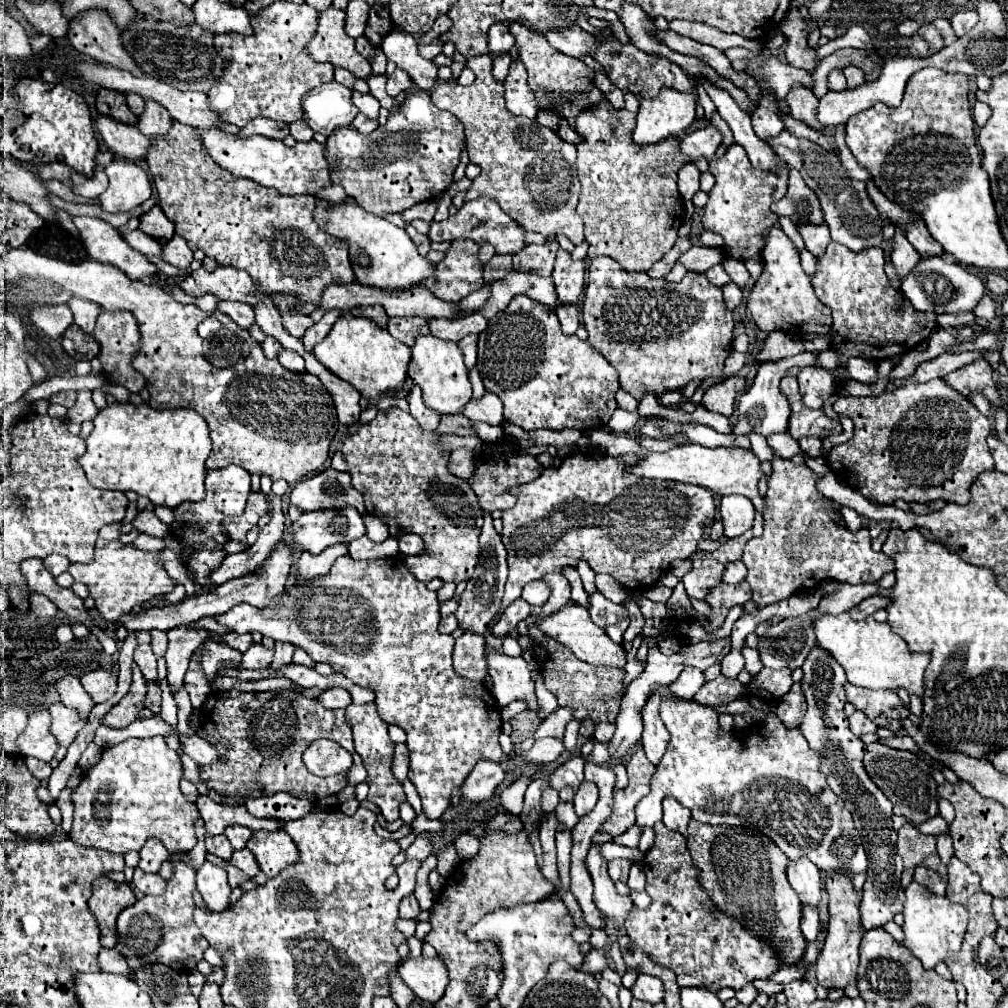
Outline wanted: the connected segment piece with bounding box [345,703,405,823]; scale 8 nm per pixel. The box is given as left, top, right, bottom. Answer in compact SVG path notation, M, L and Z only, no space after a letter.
M351 703L345 709L345 719L353 729L355 751L361 755L363 765L367 769L367 783L369 783L369 797L367 799L381 809L381 815L385 817L385 821L393 823L393 821L399 819L399 805L405 801L405 793L403 793L401 783L395 779L395 775L391 771L395 743L387 735L387 723L379 717L373 703L367 703L367 705Z

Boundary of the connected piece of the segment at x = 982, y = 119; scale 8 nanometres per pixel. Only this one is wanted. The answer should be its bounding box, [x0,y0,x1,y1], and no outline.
[973,103,991,127]

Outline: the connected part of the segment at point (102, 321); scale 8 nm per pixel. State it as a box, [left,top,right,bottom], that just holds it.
[93,311,145,393]

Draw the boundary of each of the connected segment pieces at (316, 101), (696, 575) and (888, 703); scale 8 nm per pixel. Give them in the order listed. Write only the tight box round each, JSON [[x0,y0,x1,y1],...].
[[301,81,359,135],[681,549,725,601],[845,683,911,733]]

